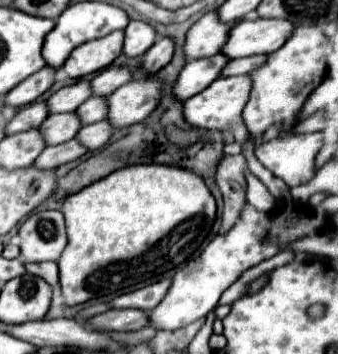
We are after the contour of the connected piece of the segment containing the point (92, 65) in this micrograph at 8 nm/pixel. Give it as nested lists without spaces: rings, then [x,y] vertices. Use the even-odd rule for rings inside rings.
[[[113,31],[107,37],[79,45],[69,55],[63,69],[71,79],[83,79],[87,75],[99,73],[101,69],[107,69],[121,55],[121,49],[123,49],[123,31]]]

